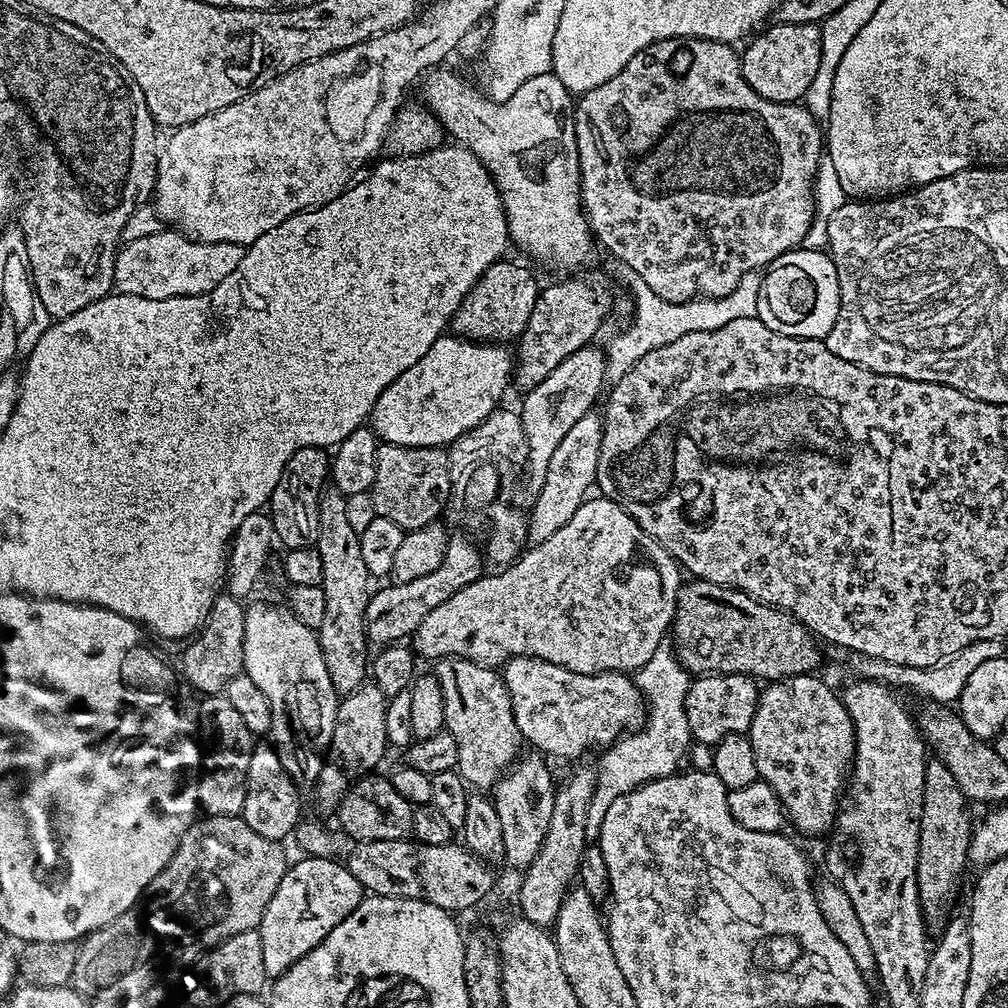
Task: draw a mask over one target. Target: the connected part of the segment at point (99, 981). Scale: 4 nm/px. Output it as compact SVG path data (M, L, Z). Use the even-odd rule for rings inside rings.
M243 815L209 816L197 819L182 838L174 858L166 862L162 874L150 882L148 891L126 914L114 918L97 932L79 941L80 953L74 965L70 987L87 1000L126 1000L143 997L165 975L167 968L179 964L195 965L204 953L234 934L251 928L259 929L262 914L278 890L278 882L288 873L290 859L279 840L262 838L258 830L250 830Z

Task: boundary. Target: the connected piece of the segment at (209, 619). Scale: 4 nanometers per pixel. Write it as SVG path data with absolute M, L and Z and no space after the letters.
M229 594L217 595L206 614L204 623L188 640L188 648L178 660L179 671L189 689L204 696L215 696L223 693L229 682L243 673L244 609L245 605L239 599Z

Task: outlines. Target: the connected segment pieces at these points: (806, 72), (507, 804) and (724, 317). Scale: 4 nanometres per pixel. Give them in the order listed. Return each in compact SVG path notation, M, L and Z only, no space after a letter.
M776 22L773 25L773 28L765 27L751 41L753 44L743 49L740 71L749 86L762 98L779 104L794 104L803 101L810 82L814 82L814 74L818 74L820 24Z
M535 750L526 752L517 755L509 763L504 775L490 792L490 799L502 822L504 860L510 867L519 870L528 869L542 850L546 830L550 830L550 814L554 814L554 798L558 787L557 781L552 781L552 772L547 764L549 761Z
M751 272L738 282L738 286L729 296L715 298L697 298L686 302L666 302L642 282L642 278L634 275L627 277L632 287L632 304L636 309L632 312L632 325L625 332L620 332L606 347L606 381L609 385L617 384L645 354L650 350L658 350L658 346L666 346L666 342L674 342L682 338L682 334L694 334L698 330L718 330L718 326L726 326L726 322L734 322L734 318L750 318L758 310L758 294L760 293L760 272Z

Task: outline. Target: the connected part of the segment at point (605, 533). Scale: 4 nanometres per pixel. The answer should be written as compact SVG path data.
M603 498L585 500L582 506L578 506L578 510L574 510L574 518L570 518L570 522L562 526L562 530L550 534L546 542L531 545L511 564L496 570L493 576L488 575L481 575L480 579L470 582L470 586L462 586L458 594L450 594L450 598L446 598L442 606L434 606L434 610L430 610L426 618L422 618L422 622L410 637L411 647L417 657L424 659L425 656L429 662L435 662L441 658L463 658L473 660L475 664L484 664L487 668L496 668L507 664L516 656L533 656L578 674L595 674L595 672L635 674L653 657L654 650L657 650L659 644L664 642L669 635L672 619L676 616L676 596L680 593L682 583L682 569L674 557L664 549L663 544L650 538L650 534L646 534L646 530L642 530L642 526L638 526L638 522L634 522L634 518L626 514L626 510L622 510L622 506Z

